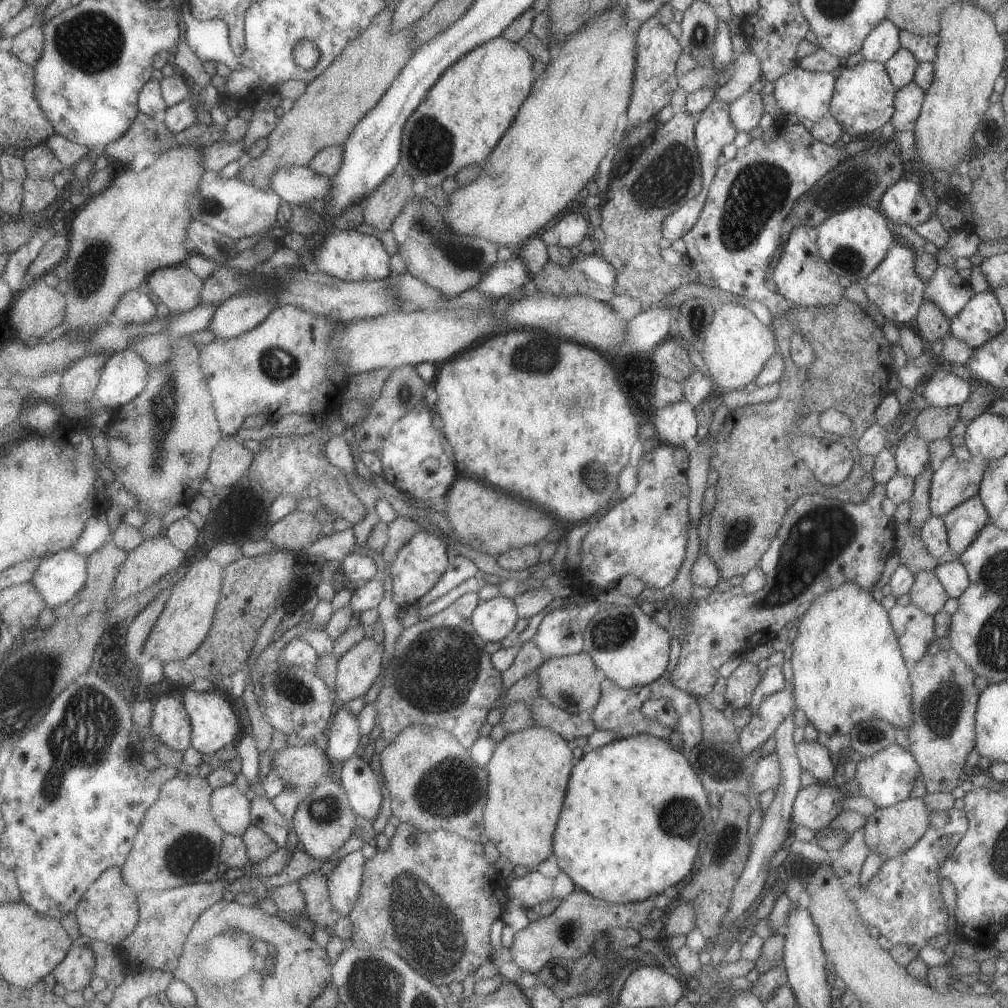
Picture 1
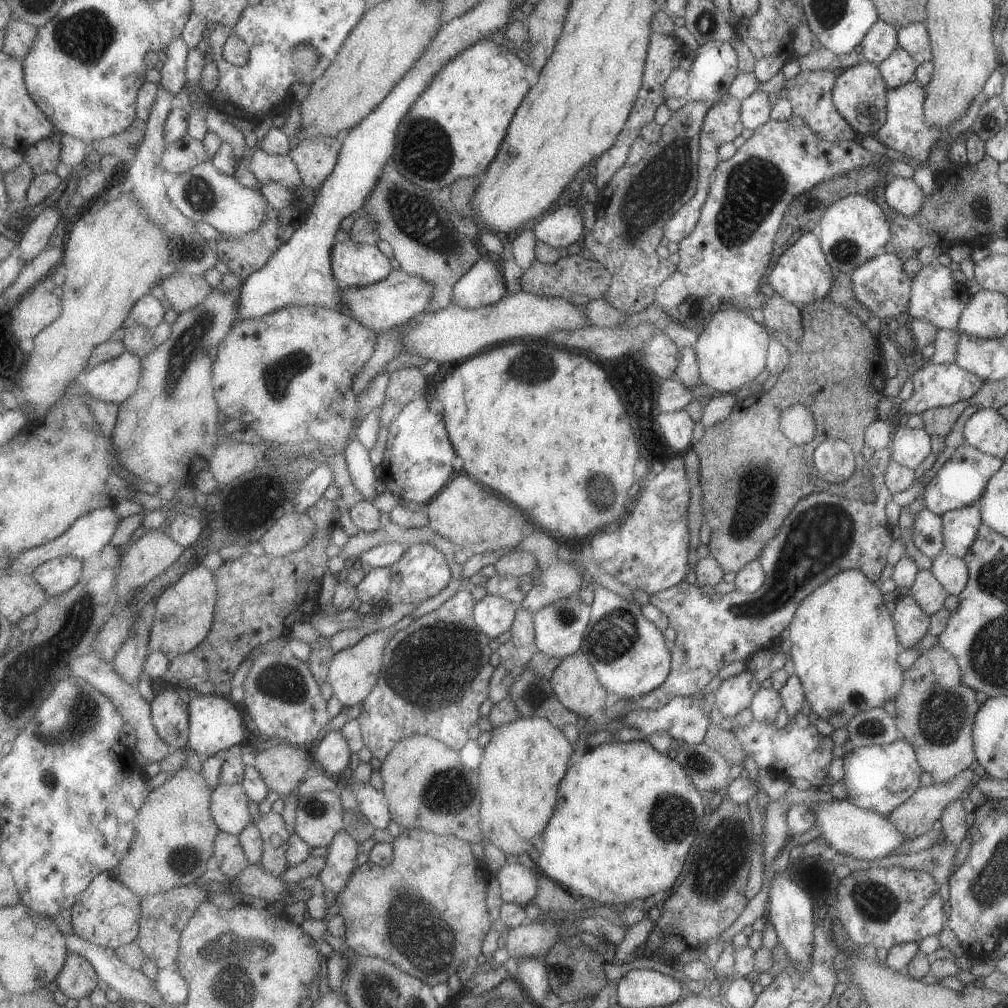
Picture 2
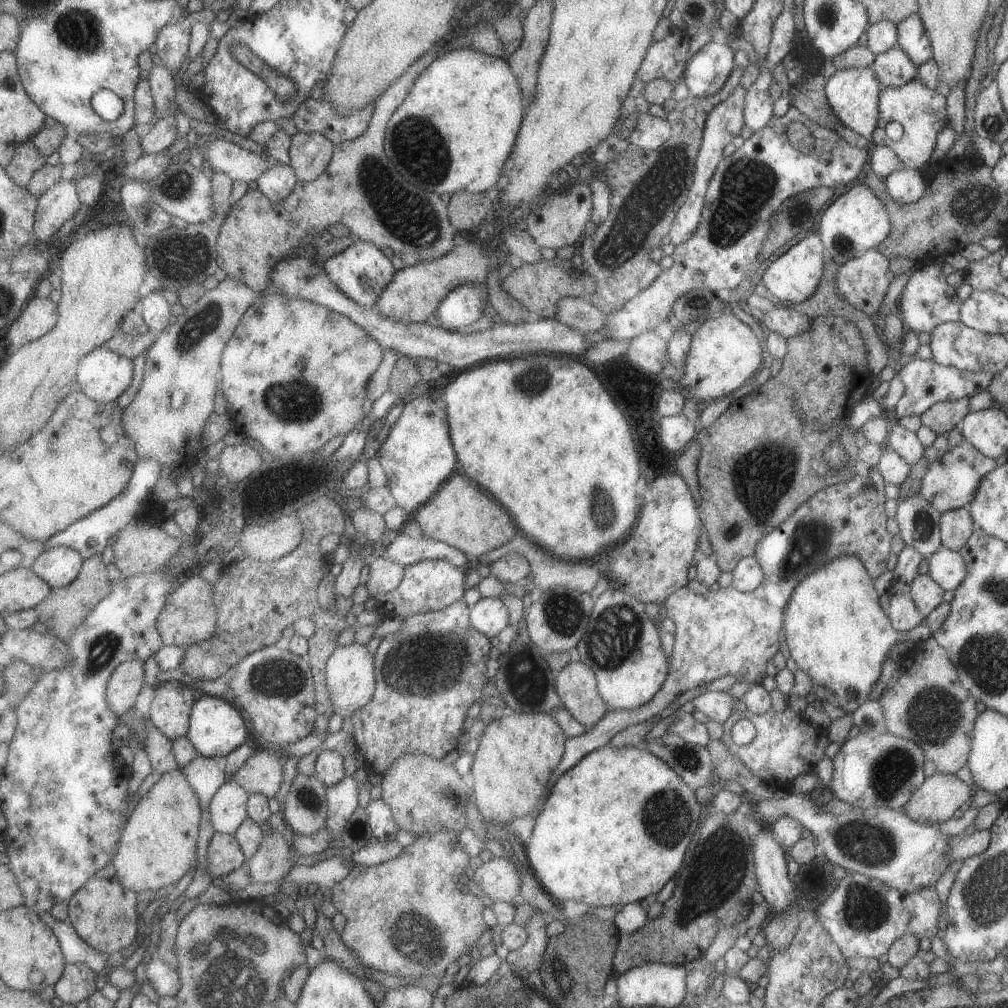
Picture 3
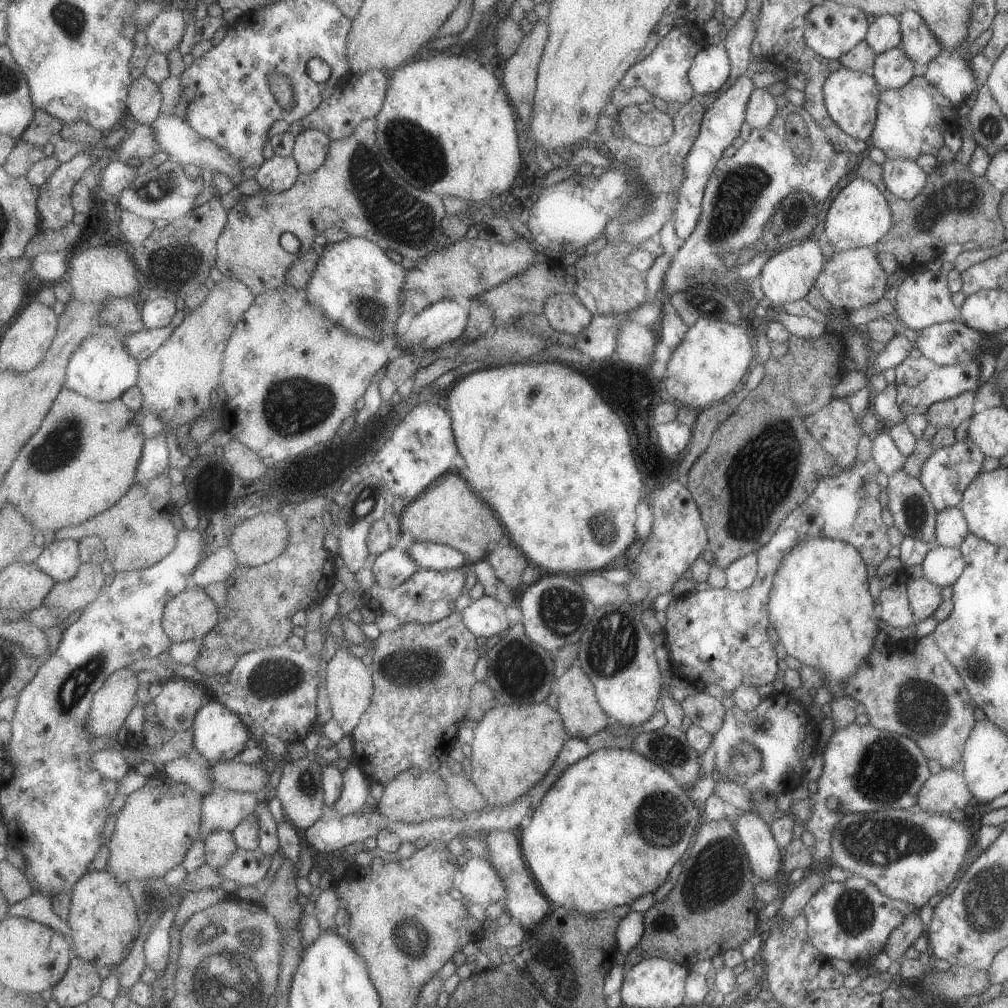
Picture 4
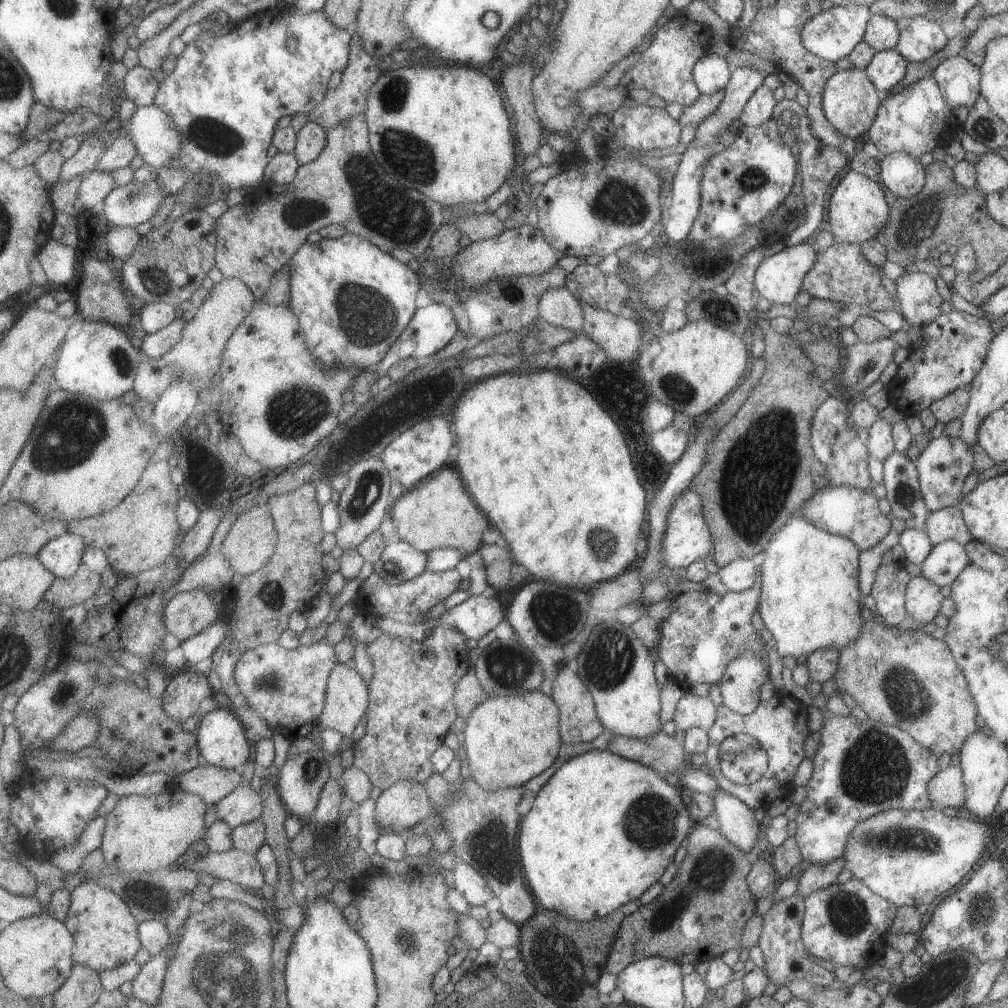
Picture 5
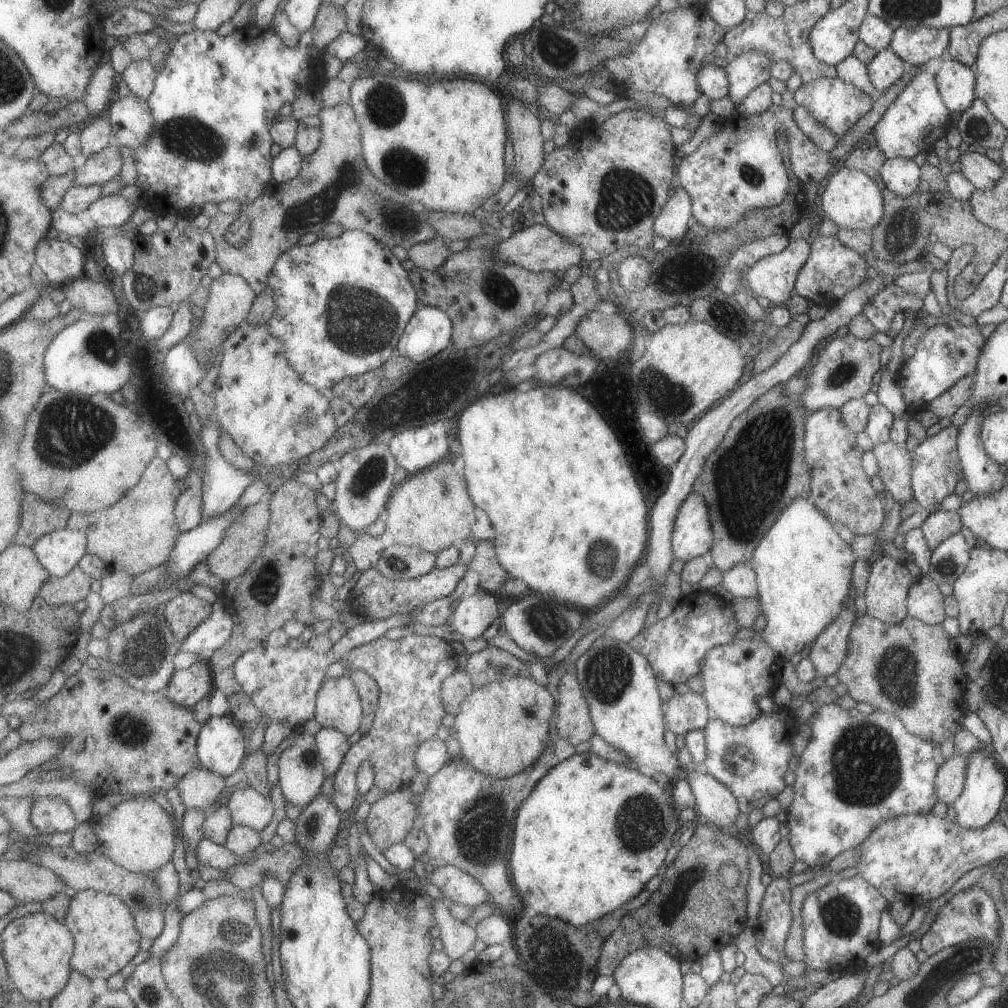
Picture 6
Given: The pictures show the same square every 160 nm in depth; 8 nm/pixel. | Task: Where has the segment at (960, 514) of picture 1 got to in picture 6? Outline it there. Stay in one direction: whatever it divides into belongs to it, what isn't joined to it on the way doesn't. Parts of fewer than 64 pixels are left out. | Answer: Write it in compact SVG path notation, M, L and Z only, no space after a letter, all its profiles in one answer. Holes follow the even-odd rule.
M937 509L929 513L920 526L928 549L932 551L942 540L959 533L962 522L958 511Z

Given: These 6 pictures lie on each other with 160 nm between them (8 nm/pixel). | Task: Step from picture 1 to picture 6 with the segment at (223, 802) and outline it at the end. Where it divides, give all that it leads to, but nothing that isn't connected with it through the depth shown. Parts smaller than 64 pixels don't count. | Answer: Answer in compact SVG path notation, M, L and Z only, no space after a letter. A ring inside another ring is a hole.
M239 786L227 802L237 825L248 825L259 832L267 828L273 820L275 806L263 793L251 786Z

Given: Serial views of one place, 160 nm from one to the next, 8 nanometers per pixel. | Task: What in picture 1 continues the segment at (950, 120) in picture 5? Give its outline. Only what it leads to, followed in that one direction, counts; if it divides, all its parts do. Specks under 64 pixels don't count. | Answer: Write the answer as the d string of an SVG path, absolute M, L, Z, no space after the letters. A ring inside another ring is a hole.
M909 82L907 86L896 90L894 96L894 110L890 119L893 131L914 132L924 100L924 91L915 82Z

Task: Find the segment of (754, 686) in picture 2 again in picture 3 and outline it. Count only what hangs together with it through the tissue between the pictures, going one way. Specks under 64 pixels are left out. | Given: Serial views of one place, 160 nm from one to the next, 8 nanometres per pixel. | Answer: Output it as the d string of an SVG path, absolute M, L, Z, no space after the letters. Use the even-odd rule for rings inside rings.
M705 691L695 697L692 702L695 709L702 712L707 720L715 720L719 724L724 723L731 713L735 711L735 697L727 691Z

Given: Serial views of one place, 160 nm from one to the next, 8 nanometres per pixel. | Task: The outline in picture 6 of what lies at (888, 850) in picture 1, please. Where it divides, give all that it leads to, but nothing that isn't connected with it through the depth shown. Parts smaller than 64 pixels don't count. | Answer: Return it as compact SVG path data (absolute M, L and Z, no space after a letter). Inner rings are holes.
M953 754L940 764L933 783L938 802L951 805L961 794L965 778L966 756L966 754Z

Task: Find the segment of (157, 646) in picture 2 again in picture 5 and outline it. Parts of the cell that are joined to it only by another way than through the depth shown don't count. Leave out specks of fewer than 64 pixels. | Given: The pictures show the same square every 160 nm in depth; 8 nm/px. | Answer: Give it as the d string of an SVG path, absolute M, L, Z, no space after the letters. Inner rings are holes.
M203 589L181 591L164 608L168 632L181 642L200 635L219 620L218 602Z

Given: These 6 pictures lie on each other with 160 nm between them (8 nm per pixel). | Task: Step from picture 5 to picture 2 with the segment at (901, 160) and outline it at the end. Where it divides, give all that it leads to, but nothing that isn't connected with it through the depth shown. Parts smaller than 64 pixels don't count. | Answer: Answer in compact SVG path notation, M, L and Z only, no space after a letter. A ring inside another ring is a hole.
M891 178L883 189L884 201L889 208L904 217L915 216L922 207L924 195L913 179Z

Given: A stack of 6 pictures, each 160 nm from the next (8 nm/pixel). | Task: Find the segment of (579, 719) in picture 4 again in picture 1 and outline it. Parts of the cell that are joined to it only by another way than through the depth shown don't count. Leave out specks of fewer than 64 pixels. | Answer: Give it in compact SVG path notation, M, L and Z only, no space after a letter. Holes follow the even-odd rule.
M584 652L545 659L536 670L539 680L538 695L545 696L545 700L549 700L549 704L553 704L556 708L570 714L586 716L597 704L601 686L595 676L596 667Z

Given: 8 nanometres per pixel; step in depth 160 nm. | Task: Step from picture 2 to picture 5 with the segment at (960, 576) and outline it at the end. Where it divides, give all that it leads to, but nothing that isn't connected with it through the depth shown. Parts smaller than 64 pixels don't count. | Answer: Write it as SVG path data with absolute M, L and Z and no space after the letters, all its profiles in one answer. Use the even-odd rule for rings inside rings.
M948 540L931 547L920 564L921 575L939 587L950 585L966 565L964 545Z

